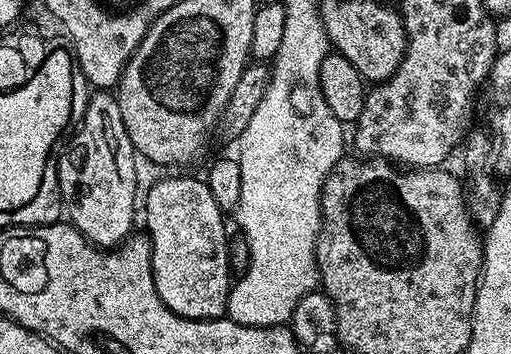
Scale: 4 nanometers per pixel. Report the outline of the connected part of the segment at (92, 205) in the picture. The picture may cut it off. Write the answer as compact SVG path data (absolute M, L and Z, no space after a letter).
M98 90L93 93L88 102L88 106L84 110L84 118L77 121L76 128L78 133L74 136L74 149L70 152L70 161L66 161L66 158L59 159L58 162L58 182L63 193L74 192L78 188L78 200L66 200L64 204L64 212L68 217L69 223L73 224L78 232L85 240L89 240L90 243L97 246L97 248L103 250L113 249L115 246L122 243L127 236L131 235L135 231L134 228L134 207L139 207L140 204L140 188L138 192L138 164L139 161L136 159L136 153L132 142L128 138L128 130L124 130L124 118L120 118L120 106L118 105L117 95L110 90Z

